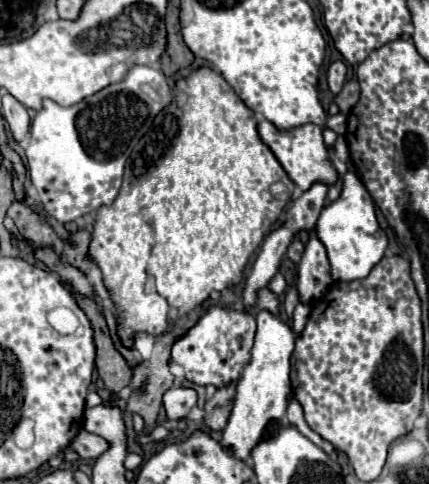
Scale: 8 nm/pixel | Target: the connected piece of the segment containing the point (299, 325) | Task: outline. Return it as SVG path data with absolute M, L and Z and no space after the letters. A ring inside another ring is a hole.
M299 302L296 306L291 319L293 323L293 331L296 336L301 334L302 330L304 330L304 326L306 325L306 322L310 316L310 310L311 307L307 304L303 304L302 302Z

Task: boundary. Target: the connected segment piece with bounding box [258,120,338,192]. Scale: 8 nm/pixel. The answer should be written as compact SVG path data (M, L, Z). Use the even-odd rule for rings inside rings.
M260 120L258 134L260 134L262 142L274 152L274 156L278 158L278 162L282 164L286 174L294 180L294 184L302 192L306 192L316 182L322 182L326 186L334 186L338 182L338 172L332 164L332 156L328 152L328 146L324 144L320 126L304 124L304 126L298 126L292 130L280 130L280 128L274 128L268 120Z

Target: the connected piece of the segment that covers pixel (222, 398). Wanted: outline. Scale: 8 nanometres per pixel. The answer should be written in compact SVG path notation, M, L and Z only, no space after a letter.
M226 386L216 390L216 394L206 402L204 406L204 426L208 426L210 430L224 430L230 412L232 412L232 404L234 404L234 386Z

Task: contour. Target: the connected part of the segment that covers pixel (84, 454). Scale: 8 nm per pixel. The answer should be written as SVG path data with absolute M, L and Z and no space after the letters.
M80 430L80 434L70 442L70 448L74 448L84 460L96 460L110 448L110 444L96 434Z

